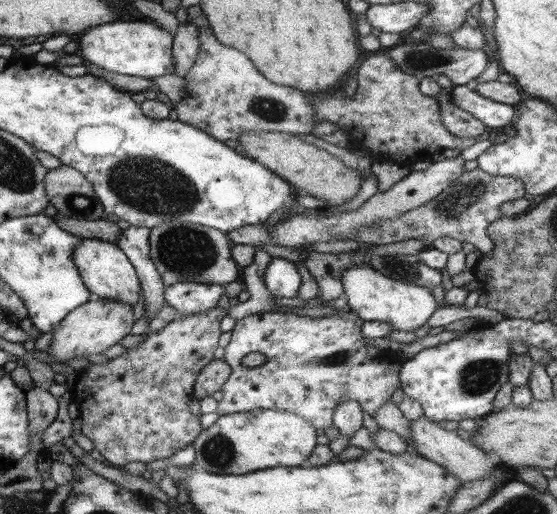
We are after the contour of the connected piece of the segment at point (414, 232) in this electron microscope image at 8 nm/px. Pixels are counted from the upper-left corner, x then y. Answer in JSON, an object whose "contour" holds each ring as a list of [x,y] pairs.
{"contour":[[[476,167],[471,171],[465,171],[431,202],[408,210],[399,218],[376,218],[373,223],[359,227],[347,240],[382,245],[416,238],[425,241],[426,246],[431,248],[432,242],[437,238],[451,237],[461,242],[470,242],[482,253],[489,253],[495,245],[487,234],[487,228],[495,219],[504,216],[498,210],[499,206],[504,202],[523,198],[525,193],[524,182],[519,178],[495,176]]]}

